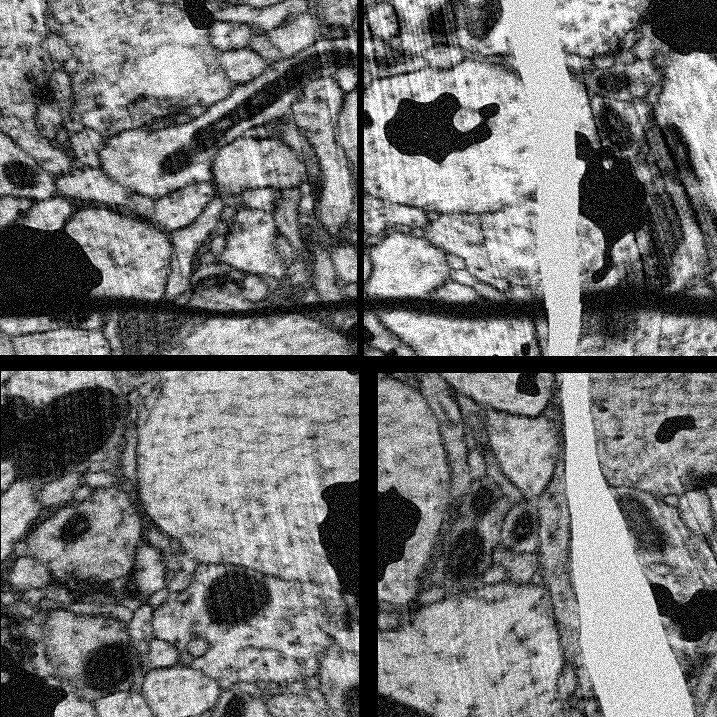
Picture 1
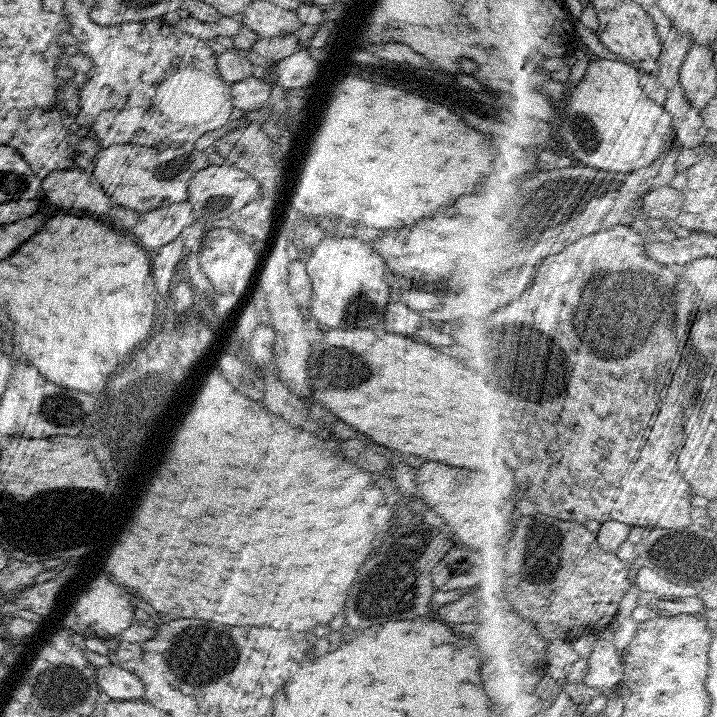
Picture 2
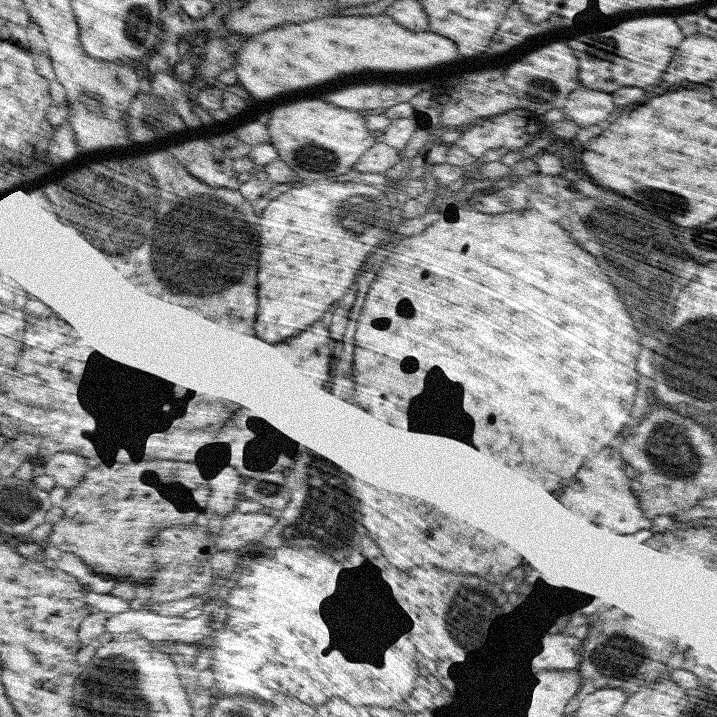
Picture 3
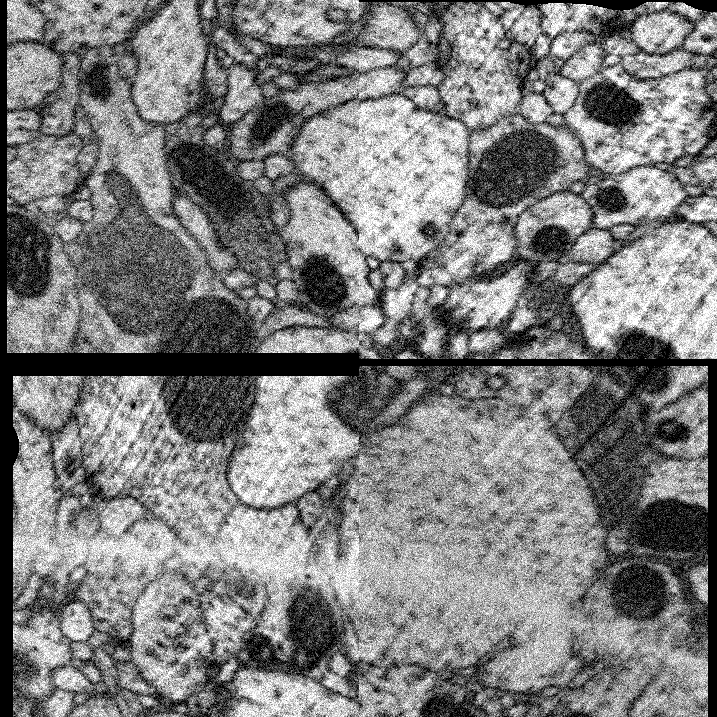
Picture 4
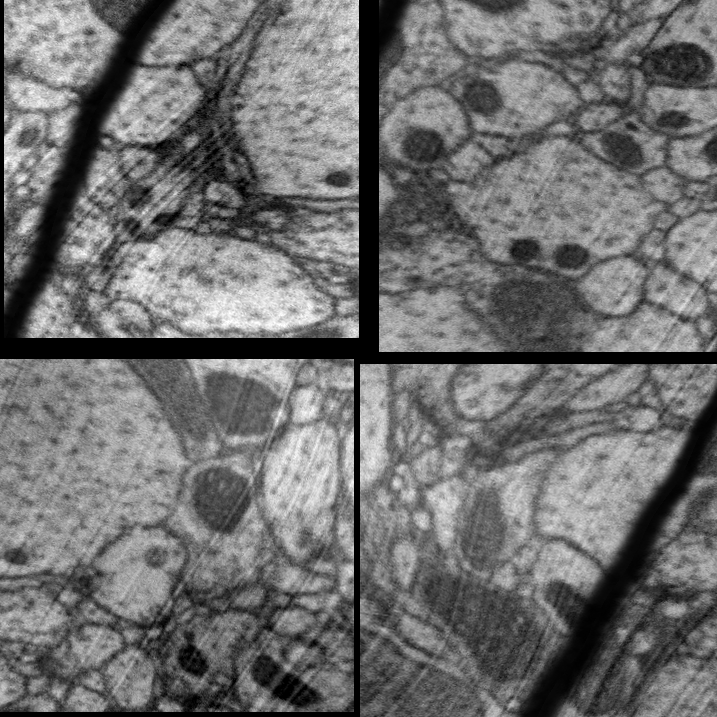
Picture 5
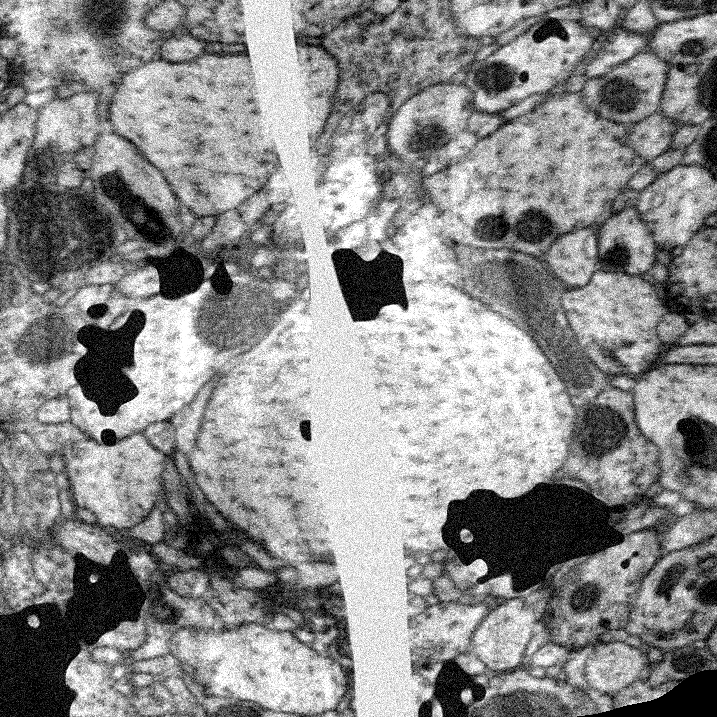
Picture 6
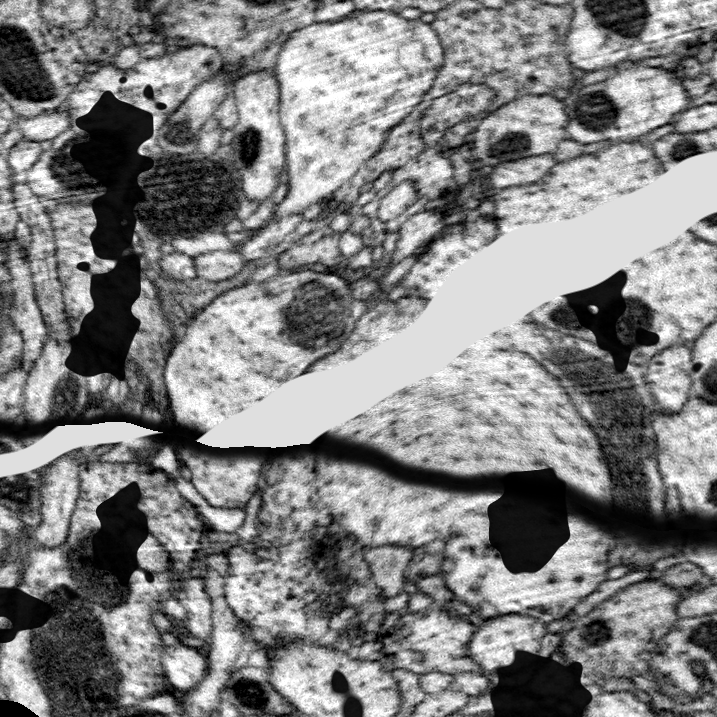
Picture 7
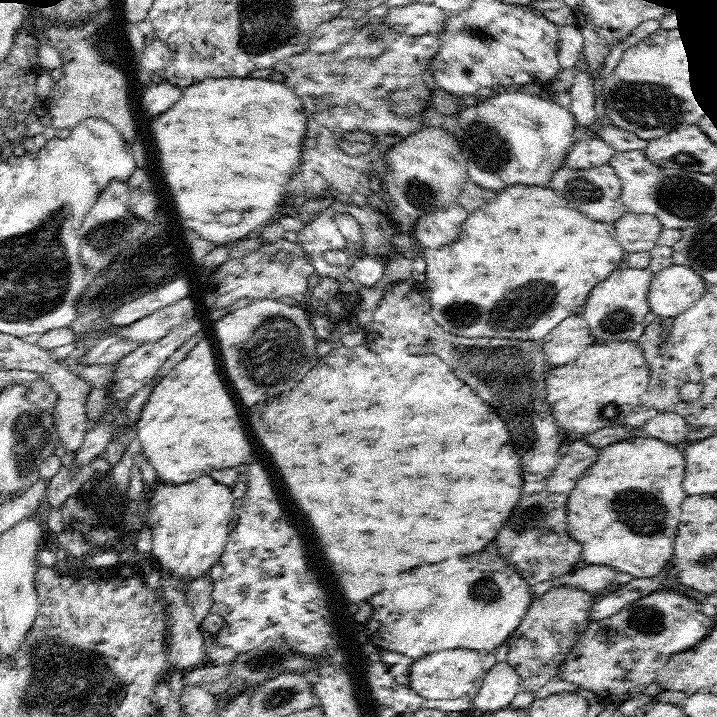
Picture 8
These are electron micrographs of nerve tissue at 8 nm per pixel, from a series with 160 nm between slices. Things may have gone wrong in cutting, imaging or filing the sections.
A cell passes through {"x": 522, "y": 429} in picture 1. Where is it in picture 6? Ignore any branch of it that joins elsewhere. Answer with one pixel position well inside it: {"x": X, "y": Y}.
{"x": 115, "y": 483}

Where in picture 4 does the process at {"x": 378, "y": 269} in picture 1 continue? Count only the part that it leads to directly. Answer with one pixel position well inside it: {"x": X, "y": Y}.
{"x": 331, "y": 265}

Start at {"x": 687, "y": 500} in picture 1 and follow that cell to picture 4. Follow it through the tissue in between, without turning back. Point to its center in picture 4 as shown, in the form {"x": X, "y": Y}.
{"x": 116, "y": 516}

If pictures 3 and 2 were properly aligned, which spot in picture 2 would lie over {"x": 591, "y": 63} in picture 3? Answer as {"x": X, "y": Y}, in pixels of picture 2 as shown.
{"x": 169, "y": 182}

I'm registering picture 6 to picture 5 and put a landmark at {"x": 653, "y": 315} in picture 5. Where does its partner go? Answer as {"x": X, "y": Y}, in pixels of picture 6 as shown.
{"x": 613, "y": 286}

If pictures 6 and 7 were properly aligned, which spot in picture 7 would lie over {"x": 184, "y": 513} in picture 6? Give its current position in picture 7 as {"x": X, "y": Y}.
{"x": 282, "y": 502}

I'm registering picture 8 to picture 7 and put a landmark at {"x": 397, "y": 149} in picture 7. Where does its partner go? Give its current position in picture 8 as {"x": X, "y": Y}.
{"x": 308, "y": 194}

